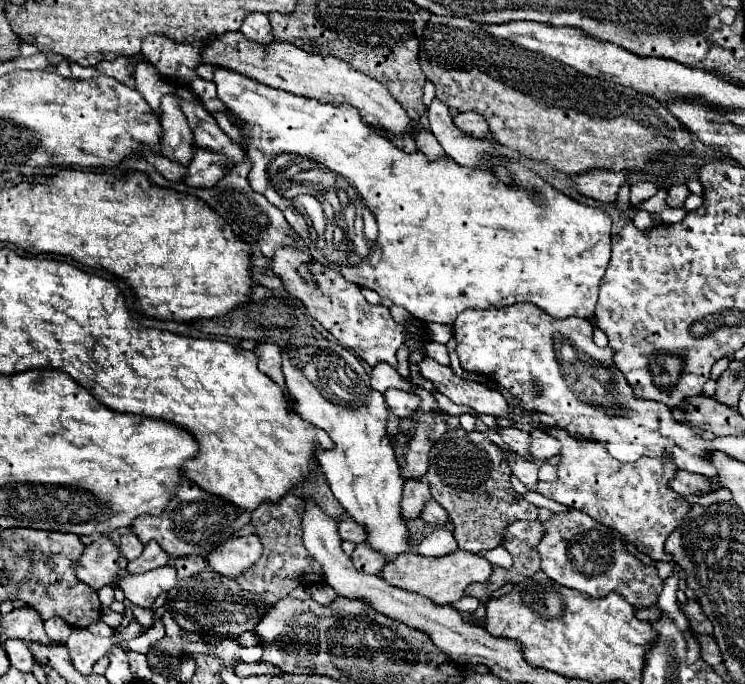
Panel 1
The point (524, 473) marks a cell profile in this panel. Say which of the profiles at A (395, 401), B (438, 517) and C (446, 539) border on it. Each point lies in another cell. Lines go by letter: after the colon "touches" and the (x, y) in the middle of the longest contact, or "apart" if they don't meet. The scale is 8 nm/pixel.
A: apart
B: apart
C: apart

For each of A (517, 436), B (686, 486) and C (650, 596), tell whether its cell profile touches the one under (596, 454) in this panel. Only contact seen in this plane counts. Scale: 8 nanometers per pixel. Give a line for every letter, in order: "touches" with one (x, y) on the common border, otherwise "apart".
A: touches (520, 428)
B: touches (672, 488)
C: touches (591, 517)

